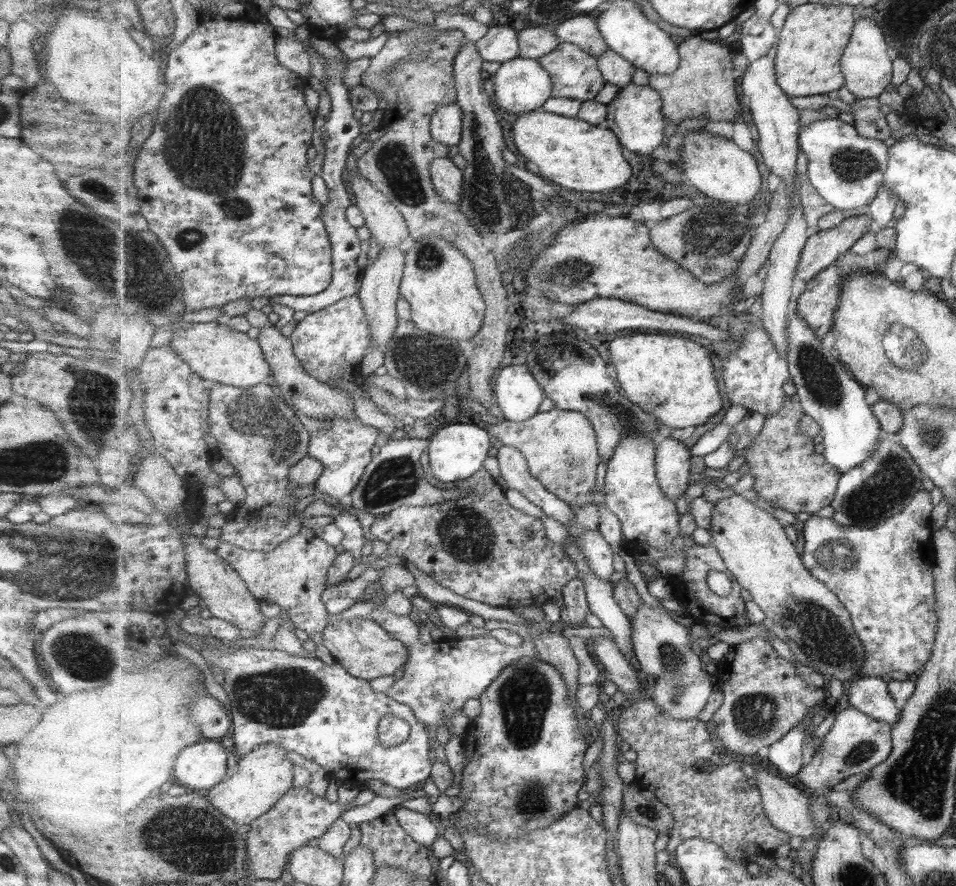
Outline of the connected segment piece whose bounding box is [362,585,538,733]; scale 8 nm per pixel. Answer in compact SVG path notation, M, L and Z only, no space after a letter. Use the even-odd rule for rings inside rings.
M375 585L368 589L362 599L364 605L369 606L366 614L409 648L409 660L404 667L404 675L386 693L395 700L411 707L415 711L415 716L432 733L439 726L449 728L453 718L456 718L456 714L463 712L465 702L469 698L481 698L481 695L488 690L491 684L495 683L495 680L504 672L505 668L511 666L511 664L516 664L517 660L538 658L537 643L533 639L533 633L531 633L528 622L496 621L487 624L489 629L505 629L521 635L525 639L521 646L503 644L501 640L490 635L458 640L453 638L450 640L443 639L431 645L423 644L419 640L421 634L419 634L418 624L415 624L408 615L393 614L391 610L387 610L383 606L387 596L388 594L383 588Z

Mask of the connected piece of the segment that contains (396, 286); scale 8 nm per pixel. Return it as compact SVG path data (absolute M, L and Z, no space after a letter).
M399 246L381 249L373 263L365 268L364 281L358 294L364 304L365 312L369 316L373 345L378 346L383 353L387 352L391 338L395 336L395 330L397 330L397 324L399 324L397 302L402 296L400 286L405 272L405 261L407 261L407 251L399 249Z

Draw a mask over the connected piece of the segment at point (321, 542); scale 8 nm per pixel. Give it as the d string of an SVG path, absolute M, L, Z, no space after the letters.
M317 532L311 538L302 536L301 534L293 536L292 539L287 540L284 544L281 544L271 552L239 548L236 545L222 542L219 538L204 537L203 544L209 550L215 551L217 555L233 565L233 568L240 573L241 578L245 580L249 590L257 599L272 600L277 603L287 612L287 614L289 614L288 616L290 620L295 623L295 626L307 632L311 641L316 644L324 644L324 630L330 623L329 616L331 616L331 613L327 612L321 594L323 594L323 590L328 587L328 574L339 554L337 554L337 550L335 550L335 545L329 544L329 540L323 532Z

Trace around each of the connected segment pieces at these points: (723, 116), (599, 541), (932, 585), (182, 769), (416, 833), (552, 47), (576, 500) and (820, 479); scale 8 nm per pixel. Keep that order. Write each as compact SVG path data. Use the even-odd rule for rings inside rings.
M695 34L689 39L679 40L680 49L680 68L676 72L668 75L652 74L648 77L651 87L656 88L661 93L664 101L664 116L679 124L686 118L704 118L707 122L711 121L731 121L735 122L737 118L745 116L745 102L739 104L737 100L737 78L733 76L733 60L731 58L731 45L723 44L713 36Z
M584 530L580 536L580 546L589 564L593 566L593 572L597 572L601 580L611 582L611 574L616 571L616 553L603 538L601 530Z
M932 491L917 492L903 512L871 528L845 526L833 517L812 515L804 522L805 541L802 557L805 566L821 582L837 593L849 612L853 612L853 624L859 639L865 645L865 676L888 677L898 670L913 674L921 670L933 656L940 621L937 618L936 550L932 542L931 512L936 503Z
M209 738L181 750L177 768L174 768L177 782L193 790L203 790L203 794L206 794L232 773L227 766L227 751L219 740Z
M398 806L391 813L418 843L431 846L440 835L439 827L435 826L426 814L403 806Z
M526 26L519 29L520 57L538 60L554 52L561 44L548 26Z
M555 408L550 412L539 412L525 422L512 422L507 419L505 422L489 425L487 430L497 444L515 446L520 450L527 460L530 474L539 479L547 490L559 496L561 500L572 506L597 502L598 496L593 492L597 484L597 466L603 458L600 456L596 430L584 413Z
M796 394L787 395L783 411L769 414L761 435L745 448L745 463L755 478L752 489L760 503L771 512L778 507L794 514L813 514L825 506L831 506L835 500L842 473L821 454L821 448L813 444L813 437L800 432L800 422L804 416L800 398Z

